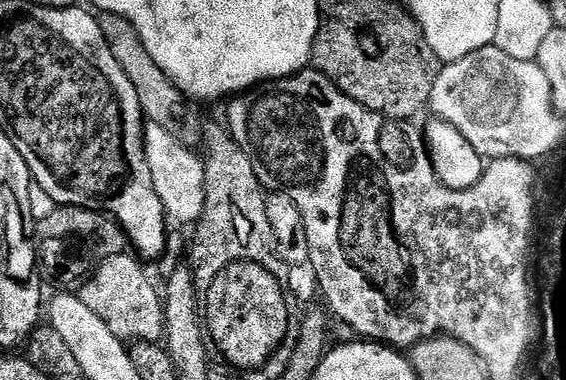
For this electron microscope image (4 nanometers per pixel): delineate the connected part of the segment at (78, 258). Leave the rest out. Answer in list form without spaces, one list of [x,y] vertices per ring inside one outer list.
[[[59,206],[39,226],[37,258],[41,270],[48,274],[59,288],[79,288],[113,256],[128,249],[127,233],[109,214],[80,206]]]

